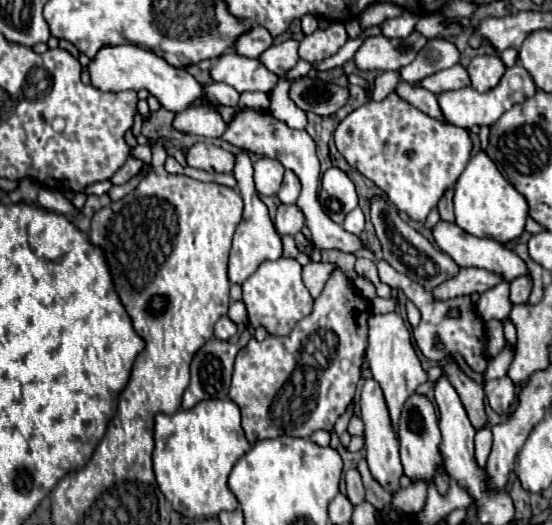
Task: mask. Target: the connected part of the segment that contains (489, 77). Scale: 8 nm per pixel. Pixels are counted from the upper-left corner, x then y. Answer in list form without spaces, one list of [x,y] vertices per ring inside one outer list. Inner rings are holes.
[[[478,55],[468,65],[468,75],[472,81],[472,87],[478,93],[486,93],[488,89],[496,87],[500,77],[504,75],[506,65],[496,55]]]

